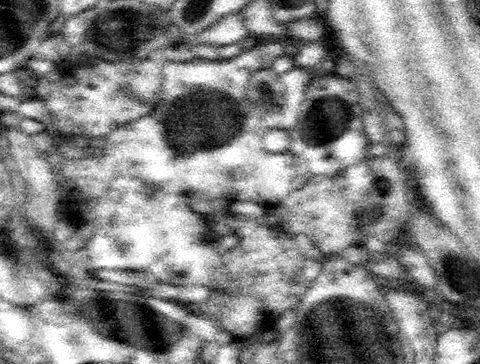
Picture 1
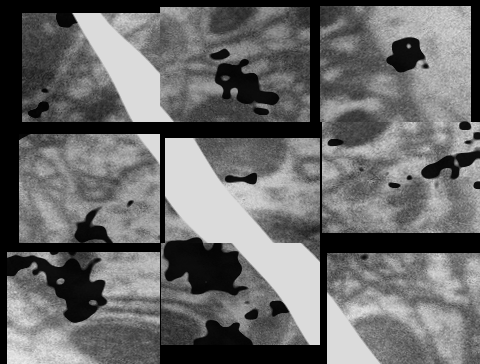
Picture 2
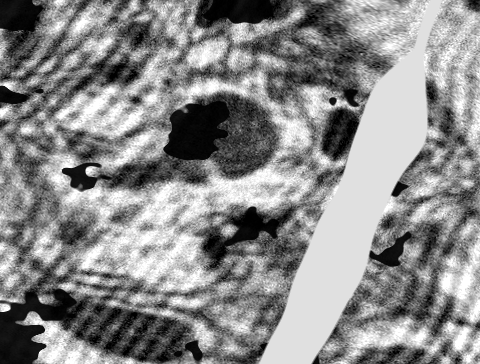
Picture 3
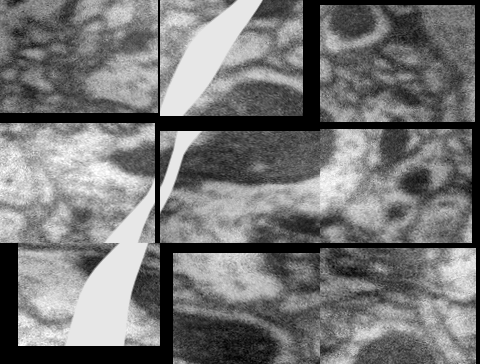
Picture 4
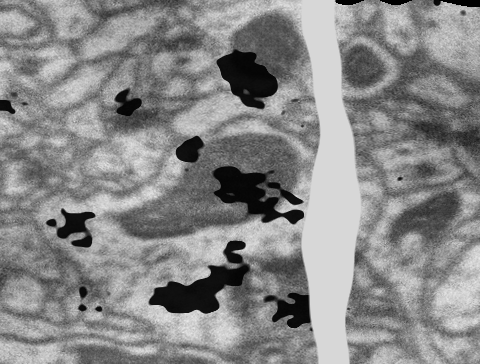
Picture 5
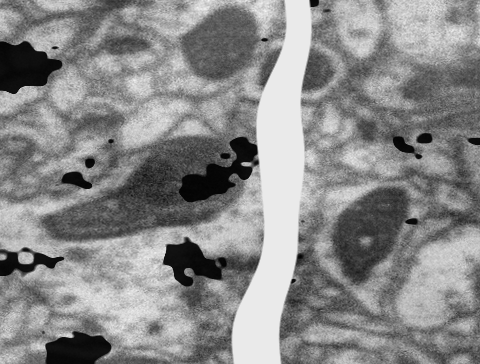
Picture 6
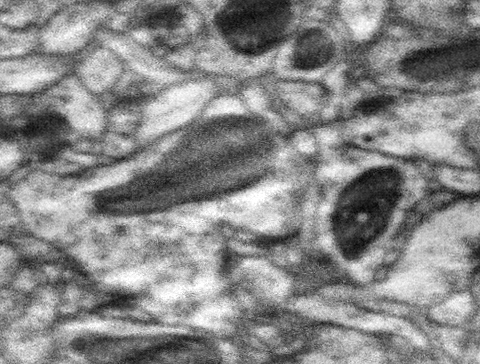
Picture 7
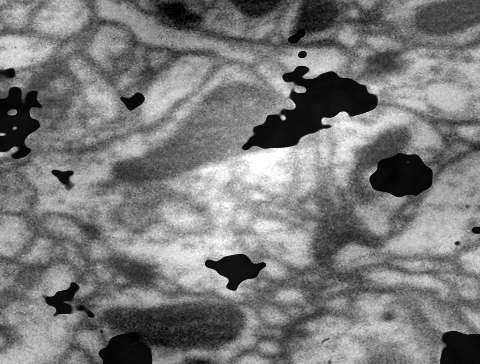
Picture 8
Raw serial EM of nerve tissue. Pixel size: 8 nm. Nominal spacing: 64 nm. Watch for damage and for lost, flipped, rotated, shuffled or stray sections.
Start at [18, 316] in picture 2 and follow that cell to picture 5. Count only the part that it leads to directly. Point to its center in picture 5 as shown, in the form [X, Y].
[21, 291]

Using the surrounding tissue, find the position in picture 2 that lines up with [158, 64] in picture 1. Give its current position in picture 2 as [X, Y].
[184, 75]

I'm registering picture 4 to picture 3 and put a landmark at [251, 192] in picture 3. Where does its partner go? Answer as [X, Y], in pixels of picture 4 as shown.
[302, 196]

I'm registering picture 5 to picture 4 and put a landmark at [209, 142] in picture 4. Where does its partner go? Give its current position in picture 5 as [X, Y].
[184, 183]

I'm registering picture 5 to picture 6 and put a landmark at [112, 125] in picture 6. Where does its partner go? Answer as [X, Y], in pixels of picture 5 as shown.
[153, 123]

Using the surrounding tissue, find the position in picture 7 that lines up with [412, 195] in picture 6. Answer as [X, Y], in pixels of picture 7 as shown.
[410, 173]

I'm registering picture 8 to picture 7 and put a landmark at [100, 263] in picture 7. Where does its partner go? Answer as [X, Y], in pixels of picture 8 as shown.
[117, 233]

